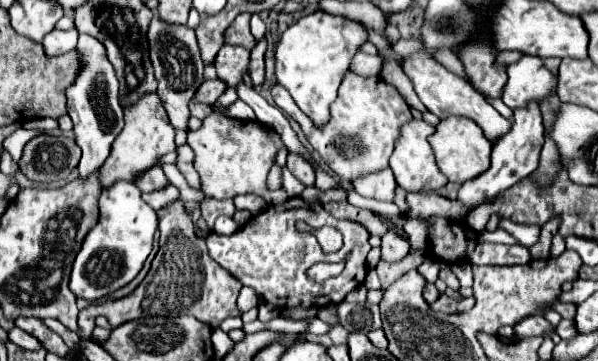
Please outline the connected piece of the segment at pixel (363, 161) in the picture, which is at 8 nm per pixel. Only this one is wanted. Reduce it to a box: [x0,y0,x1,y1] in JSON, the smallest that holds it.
[272,70,412,182]

